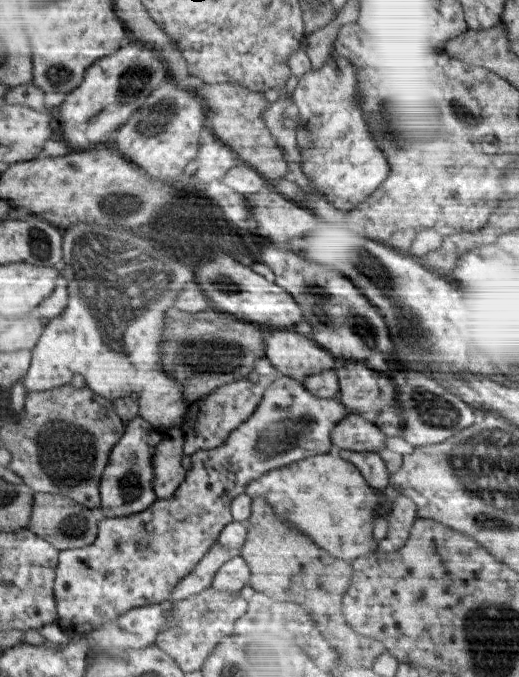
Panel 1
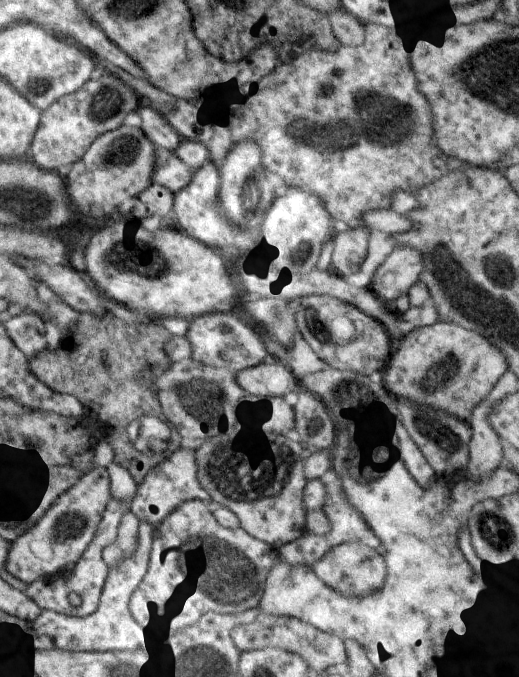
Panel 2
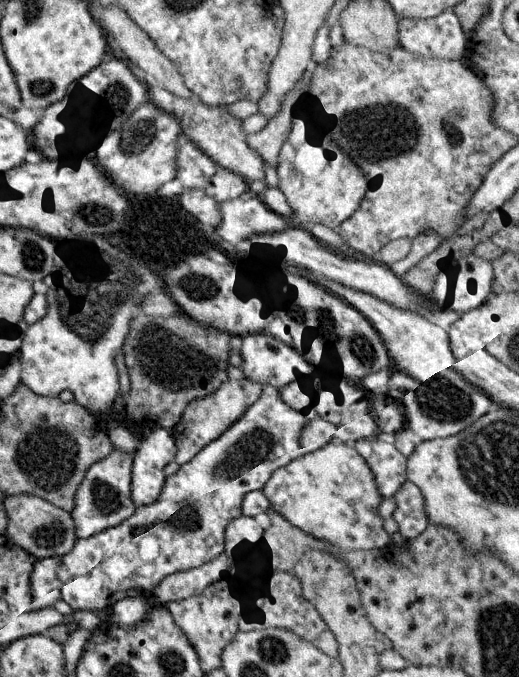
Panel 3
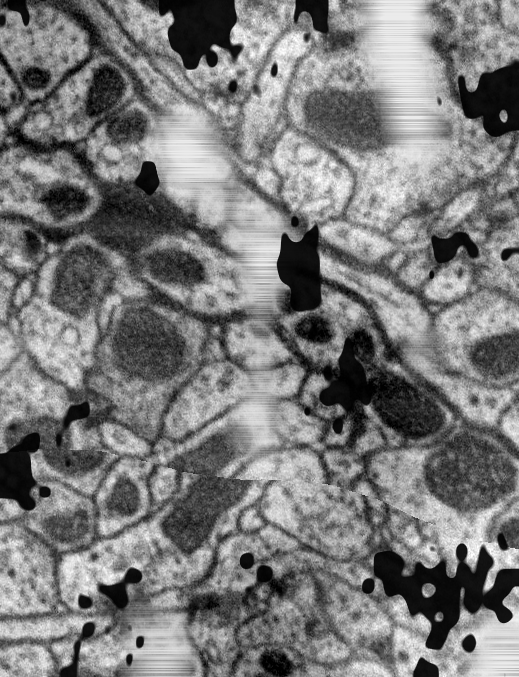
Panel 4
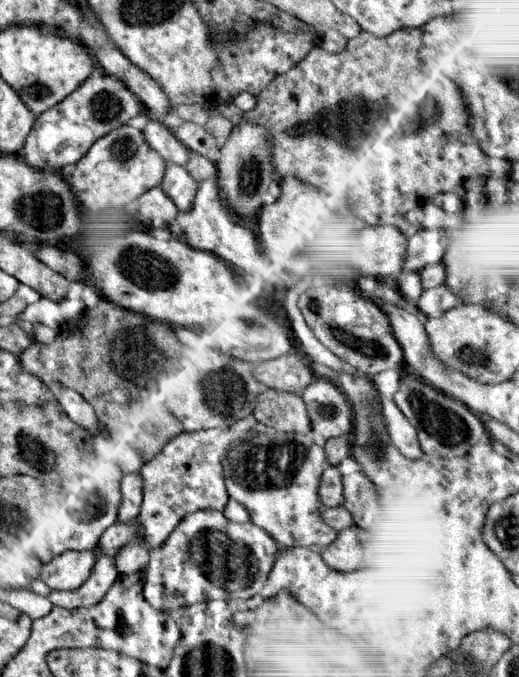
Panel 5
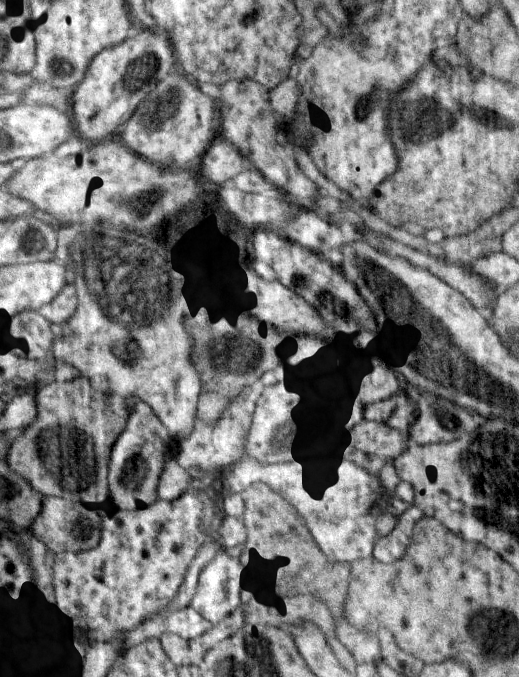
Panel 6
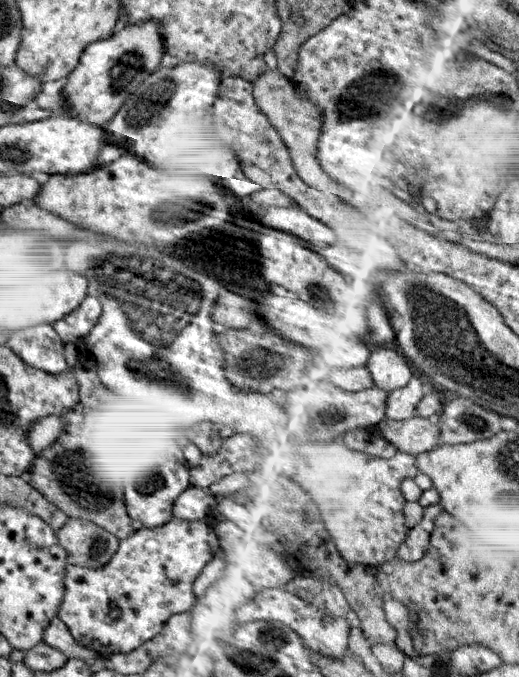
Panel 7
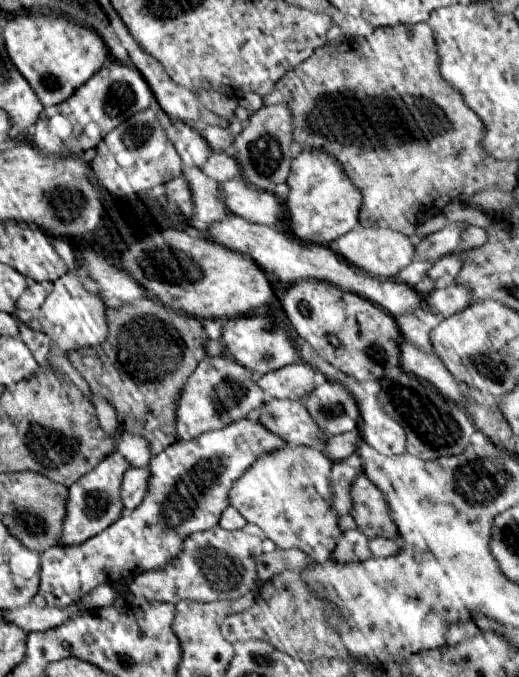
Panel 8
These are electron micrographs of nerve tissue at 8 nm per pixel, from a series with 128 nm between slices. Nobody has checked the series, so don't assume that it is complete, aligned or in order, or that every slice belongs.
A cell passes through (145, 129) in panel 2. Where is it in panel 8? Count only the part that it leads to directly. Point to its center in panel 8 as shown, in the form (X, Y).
(189, 145)

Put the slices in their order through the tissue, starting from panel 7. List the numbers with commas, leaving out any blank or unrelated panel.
7, 6, 1, 3, 4, 8, 5, 2

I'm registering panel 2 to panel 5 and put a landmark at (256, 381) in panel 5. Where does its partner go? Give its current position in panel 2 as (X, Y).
(250, 388)

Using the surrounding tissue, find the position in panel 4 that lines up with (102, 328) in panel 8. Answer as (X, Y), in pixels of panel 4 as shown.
(84, 325)

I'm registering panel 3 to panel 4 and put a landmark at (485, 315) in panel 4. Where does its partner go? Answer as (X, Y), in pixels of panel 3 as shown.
(490, 327)

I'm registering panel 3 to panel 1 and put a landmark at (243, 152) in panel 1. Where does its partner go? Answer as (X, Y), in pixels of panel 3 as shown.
(230, 161)

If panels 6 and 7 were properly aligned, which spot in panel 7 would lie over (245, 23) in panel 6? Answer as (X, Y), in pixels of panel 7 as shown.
(226, 28)

